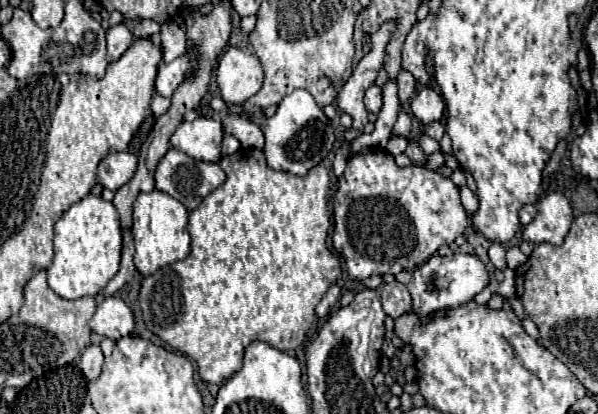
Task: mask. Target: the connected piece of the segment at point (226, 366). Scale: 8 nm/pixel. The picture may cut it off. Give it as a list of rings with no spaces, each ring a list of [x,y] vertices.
[[[239,149],[233,155],[225,155],[219,161],[219,165],[225,171],[227,181],[221,187],[217,187],[211,195],[207,195],[201,201],[201,205],[189,213],[189,223],[187,223],[187,231],[191,235],[191,253],[189,253],[189,257],[185,257],[181,261],[175,261],[167,267],[161,267],[153,275],[145,277],[143,283],[141,283],[141,311],[143,311],[143,321],[145,321],[147,329],[151,333],[155,333],[159,339],[163,339],[165,343],[169,343],[173,349],[177,349],[177,351],[185,353],[187,357],[191,357],[197,363],[199,375],[205,383],[217,383],[217,385],[221,385],[223,381],[227,381],[233,373],[237,373],[241,369],[243,349],[255,339],[261,339],[261,341],[269,343],[269,345],[273,345],[275,349],[281,349],[281,351],[297,349],[305,341],[305,335],[307,335],[309,327],[315,321],[317,303],[323,299],[327,289],[341,277],[339,257],[327,245],[327,233],[329,233],[329,225],[331,225],[329,223],[329,209],[327,209],[329,171],[323,165],[311,167],[305,177],[299,177],[299,175],[293,175],[293,173],[287,173],[287,171],[273,171],[265,161],[263,151],[257,151],[257,149]]]

